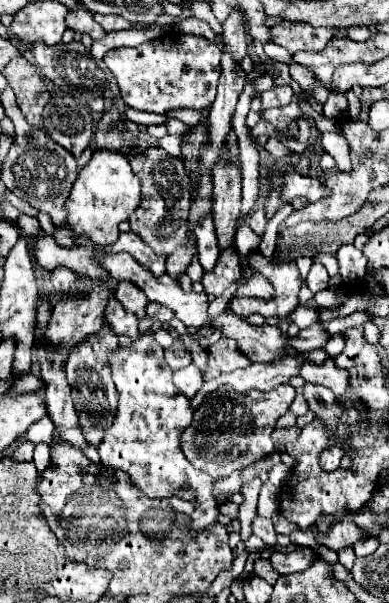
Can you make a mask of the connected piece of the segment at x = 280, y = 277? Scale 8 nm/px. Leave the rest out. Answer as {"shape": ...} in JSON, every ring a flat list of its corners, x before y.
{"shape":[[253,253,249,257,249,263,257,273,261,273,273,287,275,287,275,299,269,303,275,307,269,315,283,315,287,317,299,303,299,289,303,285,303,279,299,275,297,265,291,263,271,263,261,253]]}

